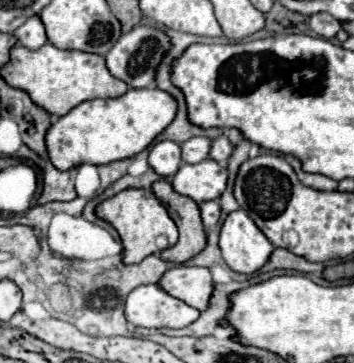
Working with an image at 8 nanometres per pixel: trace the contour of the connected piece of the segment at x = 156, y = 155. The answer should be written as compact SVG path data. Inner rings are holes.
M164 140L154 144L154 148L148 154L150 168L160 174L162 178L170 178L178 172L182 158L180 158L180 146L172 140Z

